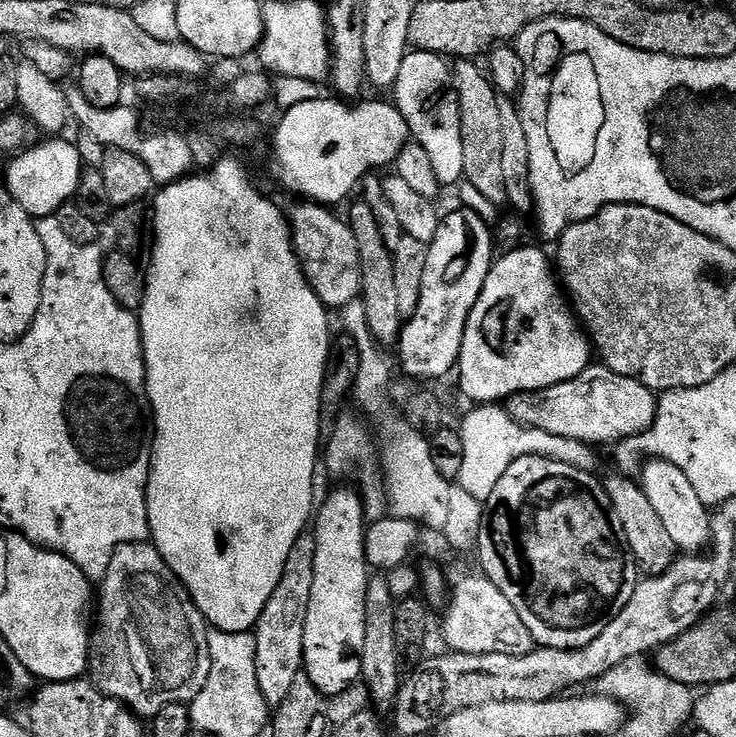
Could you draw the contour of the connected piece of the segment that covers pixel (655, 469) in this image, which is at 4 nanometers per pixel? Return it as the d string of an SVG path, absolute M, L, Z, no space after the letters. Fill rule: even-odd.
M652 458L645 464L648 465L645 466L644 473L638 476L639 483L646 498L650 498L650 506L654 506L658 518L662 518L662 526L666 526L676 549L684 554L696 554L707 549L712 539L710 512L702 498L698 498L694 486L690 486L690 478L686 478L678 466L665 460Z

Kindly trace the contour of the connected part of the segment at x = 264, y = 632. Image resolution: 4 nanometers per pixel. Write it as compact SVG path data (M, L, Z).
M305 534L298 538L298 542L294 542L294 550L290 550L290 558L286 558L282 578L278 578L278 586L274 594L270 594L270 602L266 602L266 610L262 610L254 629L258 686L270 706L277 706L286 698L294 678L302 673L306 610L310 610L310 590L314 586L315 553L315 535Z

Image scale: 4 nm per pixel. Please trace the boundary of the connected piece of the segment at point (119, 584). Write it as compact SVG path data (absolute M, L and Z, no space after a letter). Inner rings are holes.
M145 542L143 544L123 544L118 551L110 558L110 566L106 578L98 588L98 611L94 616L94 627L90 632L90 655L88 657L88 666L90 669L90 679L100 691L104 692L110 698L120 700L132 709L137 716L141 718L152 718L164 706L171 703L180 703L191 705L198 694L202 694L202 686L206 686L206 678L210 678L210 646L208 645L208 634L210 625L204 616L198 610L198 606L190 598L190 594L184 588L184 583L166 566L162 554L158 554L155 544Z

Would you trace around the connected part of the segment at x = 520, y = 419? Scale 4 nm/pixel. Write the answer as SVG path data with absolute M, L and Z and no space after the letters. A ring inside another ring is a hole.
M596 362L578 378L543 388L537 392L519 392L509 396L506 407L516 422L527 428L543 430L556 437L565 437L589 446L617 444L647 432L657 414L657 393L642 382L614 374L614 370Z

